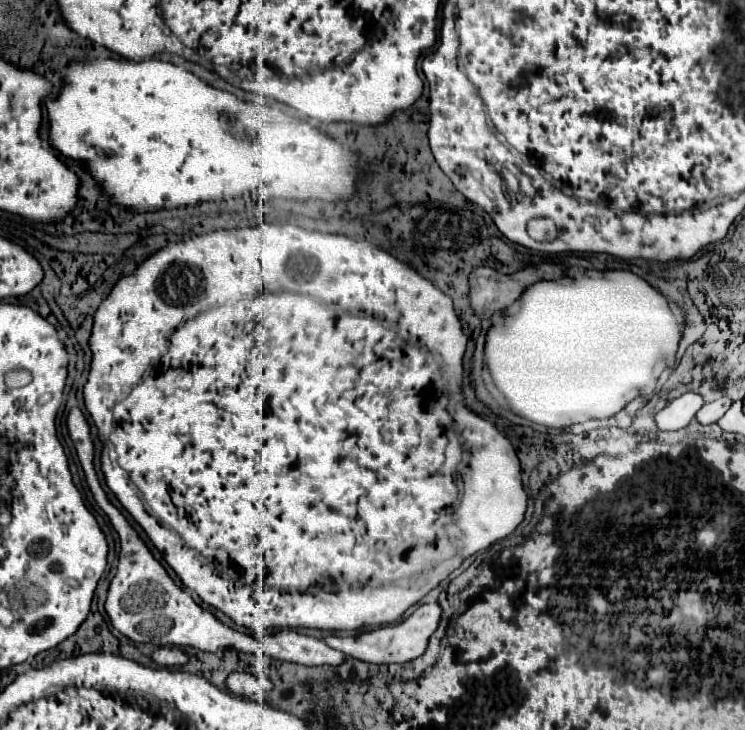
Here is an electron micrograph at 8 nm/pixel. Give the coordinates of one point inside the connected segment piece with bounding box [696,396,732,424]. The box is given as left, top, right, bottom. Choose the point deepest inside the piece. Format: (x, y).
(709, 413)

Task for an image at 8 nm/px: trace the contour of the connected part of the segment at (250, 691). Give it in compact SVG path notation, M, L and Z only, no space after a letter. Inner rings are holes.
M232 672L226 678L226 686L232 694L242 696L242 698L252 698L254 694L260 694L272 688L270 680L260 678L258 674L250 674L250 672Z

